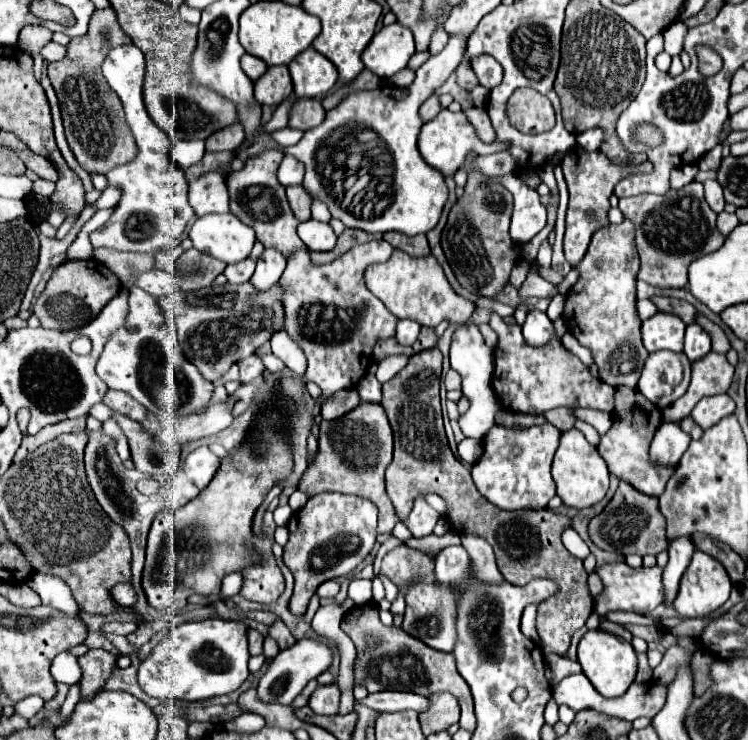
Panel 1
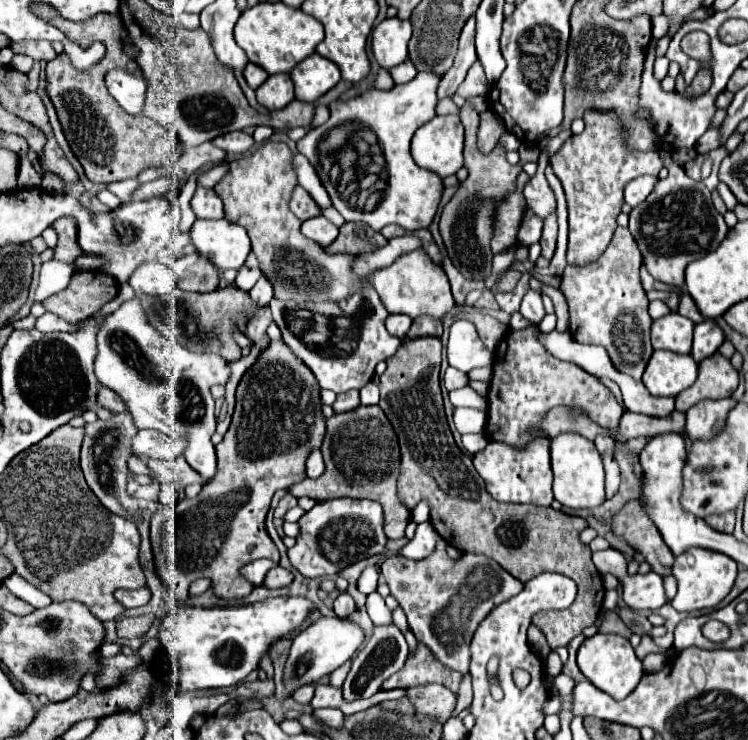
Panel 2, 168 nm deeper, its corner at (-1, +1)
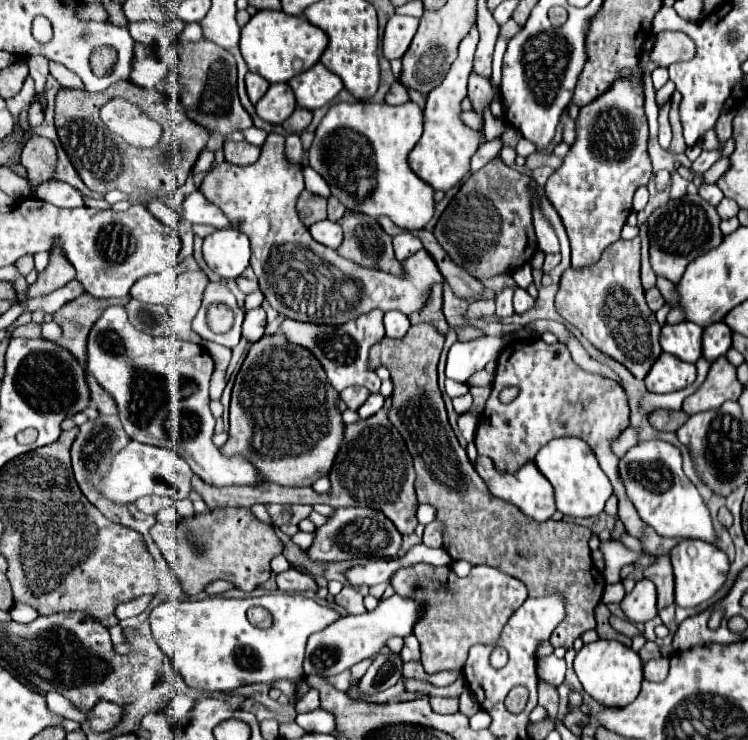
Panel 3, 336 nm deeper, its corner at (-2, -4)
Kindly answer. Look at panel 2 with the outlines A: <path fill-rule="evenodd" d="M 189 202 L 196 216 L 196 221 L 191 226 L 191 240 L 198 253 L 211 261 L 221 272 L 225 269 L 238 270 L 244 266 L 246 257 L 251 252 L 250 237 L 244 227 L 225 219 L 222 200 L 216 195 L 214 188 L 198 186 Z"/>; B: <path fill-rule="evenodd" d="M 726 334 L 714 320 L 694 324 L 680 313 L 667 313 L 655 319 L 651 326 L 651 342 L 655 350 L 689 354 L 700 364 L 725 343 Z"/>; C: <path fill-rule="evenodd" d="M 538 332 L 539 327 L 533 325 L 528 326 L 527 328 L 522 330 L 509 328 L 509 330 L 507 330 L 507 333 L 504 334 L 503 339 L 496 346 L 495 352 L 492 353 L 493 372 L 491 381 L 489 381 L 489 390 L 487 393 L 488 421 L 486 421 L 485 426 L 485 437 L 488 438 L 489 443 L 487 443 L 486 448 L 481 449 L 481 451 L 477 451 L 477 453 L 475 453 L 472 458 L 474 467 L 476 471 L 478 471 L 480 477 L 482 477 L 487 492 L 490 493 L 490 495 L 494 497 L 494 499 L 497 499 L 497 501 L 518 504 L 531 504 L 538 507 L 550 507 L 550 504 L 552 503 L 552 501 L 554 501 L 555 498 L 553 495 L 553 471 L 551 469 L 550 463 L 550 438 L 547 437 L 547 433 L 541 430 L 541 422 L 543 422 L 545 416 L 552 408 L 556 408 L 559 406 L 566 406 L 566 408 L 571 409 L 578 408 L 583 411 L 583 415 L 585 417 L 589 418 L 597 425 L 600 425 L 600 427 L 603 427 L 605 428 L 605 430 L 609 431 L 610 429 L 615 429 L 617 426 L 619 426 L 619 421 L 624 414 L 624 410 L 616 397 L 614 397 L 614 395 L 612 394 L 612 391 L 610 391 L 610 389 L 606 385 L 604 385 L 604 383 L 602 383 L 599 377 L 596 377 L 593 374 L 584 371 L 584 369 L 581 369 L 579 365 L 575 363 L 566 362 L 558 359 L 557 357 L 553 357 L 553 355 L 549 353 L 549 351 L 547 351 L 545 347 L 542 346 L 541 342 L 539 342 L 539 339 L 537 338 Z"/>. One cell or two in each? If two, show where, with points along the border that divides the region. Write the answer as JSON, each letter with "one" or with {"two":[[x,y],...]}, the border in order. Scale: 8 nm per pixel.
{"A":{"two":[[224,218],[198,218],[196,220]]},"B":{"two":[[695,324],[692,332],[690,353]]},"C":{"two":[[546,437],[535,438],[522,447],[515,447],[496,440],[489,441]]}}

